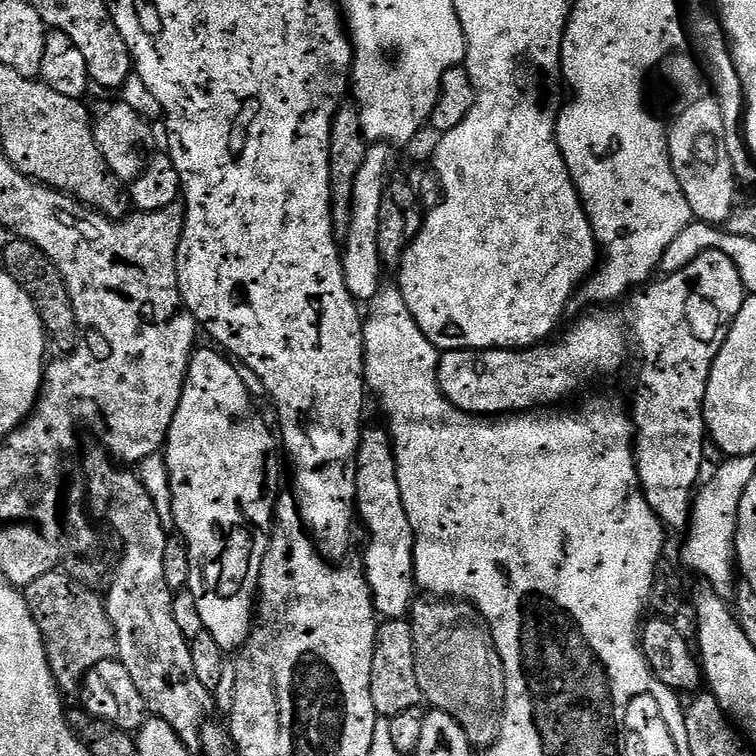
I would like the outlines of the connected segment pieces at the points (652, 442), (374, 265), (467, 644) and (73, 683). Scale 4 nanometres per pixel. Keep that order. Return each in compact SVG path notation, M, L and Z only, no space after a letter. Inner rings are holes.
M720 252L702 253L700 257L695 258L688 266L677 273L670 273L663 278L653 279L651 282L643 285L639 290L633 291L627 297L628 305L621 312L615 312L615 307L600 306L589 316L584 316L581 320L576 320L564 332L561 340L553 339L551 342L541 342L533 347L517 350L514 348L486 348L483 350L465 350L459 353L460 360L460 400L458 406L462 411L469 414L483 414L488 418L496 418L501 414L524 414L529 410L540 410L545 406L560 406L563 400L568 400L583 384L588 384L591 380L596 380L599 376L612 376L628 360L628 351L631 350L636 355L636 393L632 396L632 408L630 404L630 415L634 425L634 459L636 466L636 478L640 489L644 491L646 502L650 510L664 523L665 529L672 528L687 529L690 524L690 513L692 511L692 502L694 493L701 483L700 471L704 468L704 440L706 444L706 429L704 426L704 399L708 389L708 379L712 373L714 362L722 350L722 346L728 337L730 326L734 318L738 318L738 310L742 310L746 299L746 291L739 277L738 268L726 254Z
M376 142L369 147L366 162L362 162L354 184L352 222L348 231L348 239L342 244L346 286L352 297L360 302L371 302L380 293L382 287L382 281L380 281L382 261L379 246L380 211L386 195L386 181L389 179L388 151L390 151L389 145L384 142Z
M423 598L412 605L410 623L412 625L412 643L416 647L416 677L421 697L432 703L438 712L450 714L466 730L466 736L473 749L487 750L500 736L500 727L504 721L504 699L506 698L506 674L504 663L498 654L496 640L492 636L492 627L475 604L469 604L464 598Z
M64 570L34 578L26 589L28 609L42 634L50 670L65 698L79 697L84 675L98 666L98 662L106 662L117 655L116 631L108 617L105 601L92 592L95 591L89 585L81 584Z

